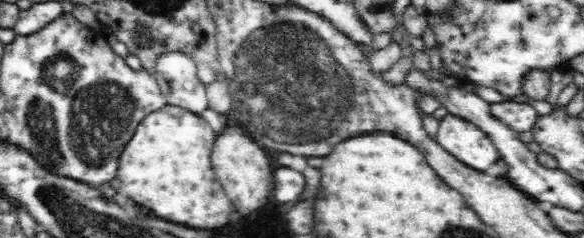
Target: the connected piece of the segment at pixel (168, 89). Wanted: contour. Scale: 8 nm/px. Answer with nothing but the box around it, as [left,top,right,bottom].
[154,52,207,116]

